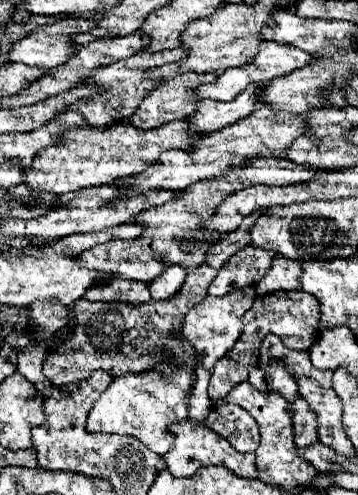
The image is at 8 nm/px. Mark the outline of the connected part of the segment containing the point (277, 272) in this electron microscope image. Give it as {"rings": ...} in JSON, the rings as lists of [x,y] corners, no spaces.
{"rings":[[[276,257],[272,261],[272,269],[266,273],[266,277],[260,283],[256,283],[256,293],[268,295],[274,291],[298,289],[300,275],[302,275],[302,263],[290,261],[286,257]]]}

